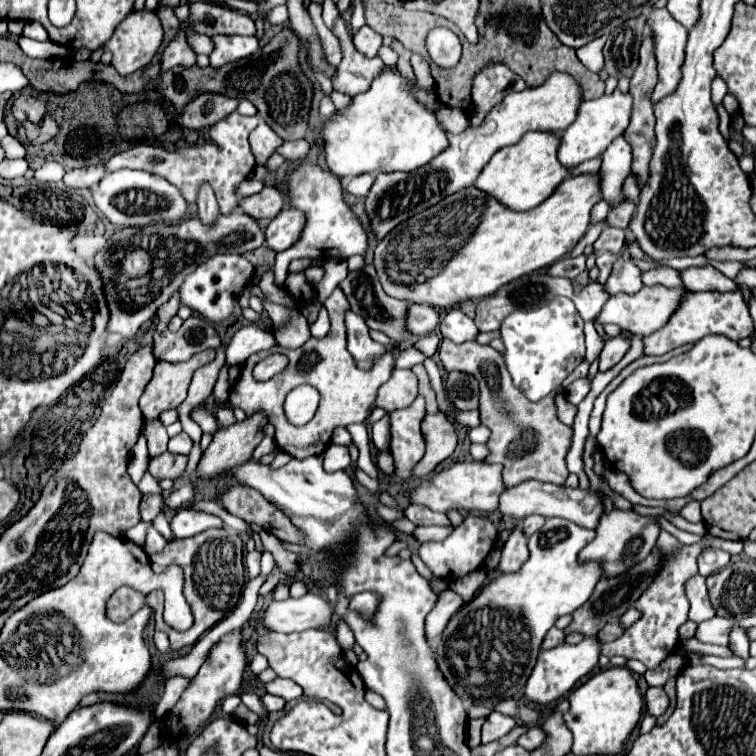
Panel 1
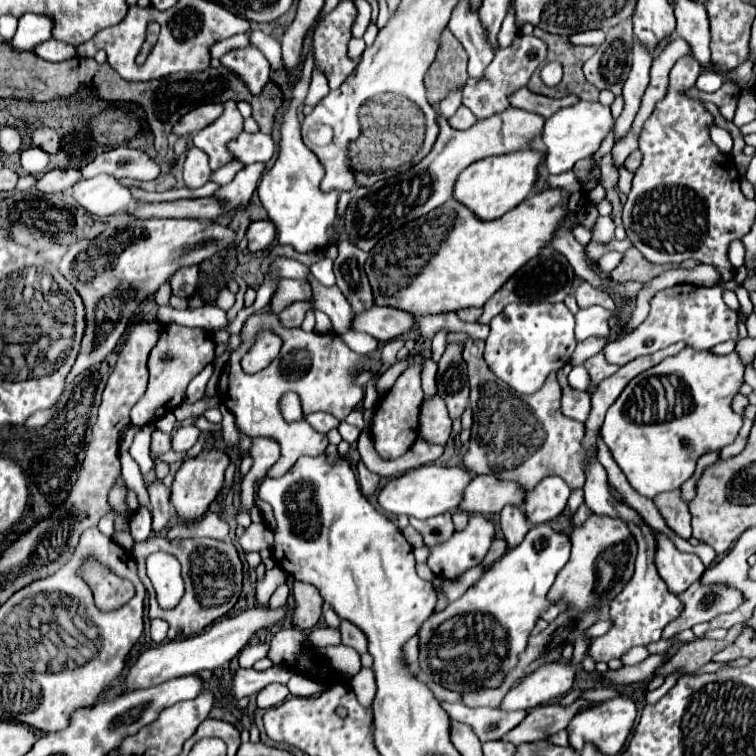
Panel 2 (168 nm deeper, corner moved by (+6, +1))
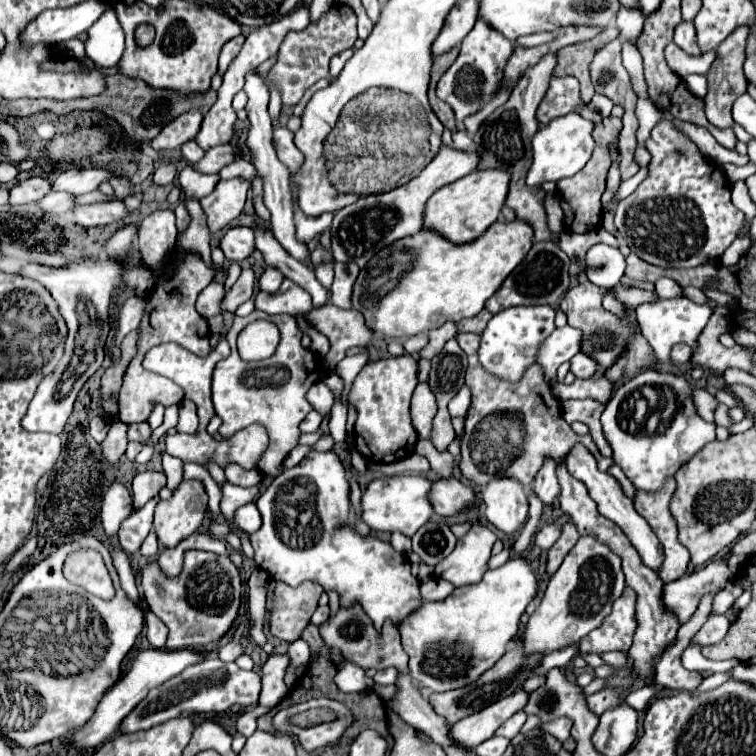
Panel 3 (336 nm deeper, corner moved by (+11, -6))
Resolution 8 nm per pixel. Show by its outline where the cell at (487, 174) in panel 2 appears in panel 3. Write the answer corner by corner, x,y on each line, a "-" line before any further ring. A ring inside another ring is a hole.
481,168
437,190
425,210
425,228
435,228
451,242
471,242
481,236
501,214
509,194
511,172
505,168

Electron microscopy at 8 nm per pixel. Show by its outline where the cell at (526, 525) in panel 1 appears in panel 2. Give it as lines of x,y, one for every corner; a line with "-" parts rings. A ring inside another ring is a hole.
548,475
532,491
526,493
526,517
530,523
546,523
558,517
570,497
570,487
562,477

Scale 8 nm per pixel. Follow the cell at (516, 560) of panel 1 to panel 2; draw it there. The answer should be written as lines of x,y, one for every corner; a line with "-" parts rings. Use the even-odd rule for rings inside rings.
506,505
506,509
500,511
500,527
510,549
520,545
526,533
530,531
526,513
522,513
522,507
516,507
516,505

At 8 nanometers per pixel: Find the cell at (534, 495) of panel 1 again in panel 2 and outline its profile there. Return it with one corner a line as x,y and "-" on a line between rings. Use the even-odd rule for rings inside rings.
476,475
462,493
460,509
466,513
494,515
504,505
522,505
524,489
512,481
500,481
490,475

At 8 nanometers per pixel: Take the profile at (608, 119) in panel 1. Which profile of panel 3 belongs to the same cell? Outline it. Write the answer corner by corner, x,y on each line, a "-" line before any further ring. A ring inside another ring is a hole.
573,112
561,118
553,118
545,128
541,126
539,132
533,136
533,166
527,172
527,184
535,186
547,180
557,182
561,178
577,174
589,160
593,148
595,148
593,122

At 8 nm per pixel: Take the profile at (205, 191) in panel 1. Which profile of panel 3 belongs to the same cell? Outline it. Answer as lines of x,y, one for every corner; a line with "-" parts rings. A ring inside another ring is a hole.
189,140
189,144
183,144
181,146
181,152
183,152
185,160
187,162
193,162
193,164
197,164
205,156
205,152
201,148
197,148
197,144
193,140

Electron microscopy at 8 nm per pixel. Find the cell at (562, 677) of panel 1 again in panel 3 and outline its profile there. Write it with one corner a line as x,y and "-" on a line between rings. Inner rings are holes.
517,690
515,694
501,698
495,704
489,704
481,712
475,712
473,716
453,724
453,740
461,740
465,748
479,746
481,742
491,738
505,720
509,720
515,712
523,710
527,702
529,702
529,692

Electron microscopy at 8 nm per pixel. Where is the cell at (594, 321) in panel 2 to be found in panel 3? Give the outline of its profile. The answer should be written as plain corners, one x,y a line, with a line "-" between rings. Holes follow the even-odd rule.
563,326
557,328
547,340
545,344
541,344
541,352
537,358
537,364
543,366
545,370
545,380
549,380
549,384
553,384
557,380
557,368
563,362
569,362
579,350
581,350
581,330
573,328
573,326

